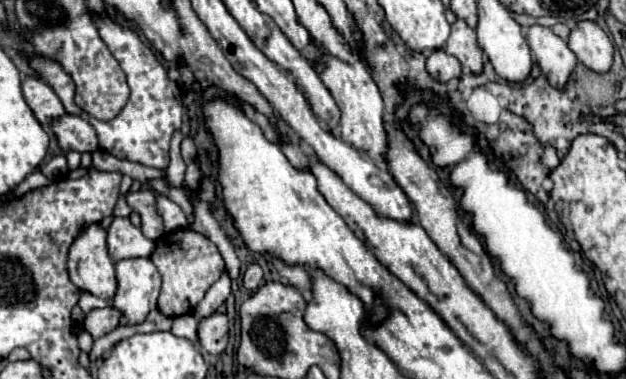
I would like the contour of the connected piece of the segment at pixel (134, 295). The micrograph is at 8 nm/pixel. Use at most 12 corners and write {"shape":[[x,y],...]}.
{"shape":[[151,258],[115,262],[113,306],[123,324],[157,308],[161,276]]}

